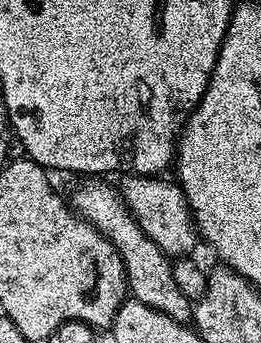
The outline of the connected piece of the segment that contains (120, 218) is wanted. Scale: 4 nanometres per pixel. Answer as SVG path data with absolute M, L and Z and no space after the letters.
M103 177L84 178L80 182L83 184L72 193L71 199L69 195L70 206L80 219L92 223L112 243L117 253L121 253L127 270L130 298L163 311L165 317L173 317L173 321L190 324L193 300L177 289L177 281L173 281L172 260L143 232L141 225L137 225L131 210L125 205L120 188L106 182L109 181Z

